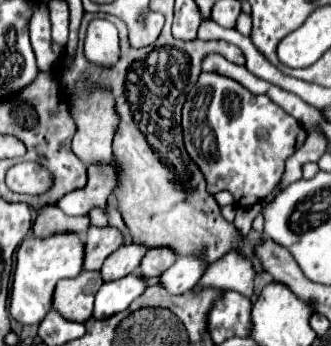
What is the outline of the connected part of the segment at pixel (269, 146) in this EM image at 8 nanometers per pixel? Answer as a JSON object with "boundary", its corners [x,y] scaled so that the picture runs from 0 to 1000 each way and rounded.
{"boundary":[[[659,211],[604,217],[592,251],[562,280],[550,315],[550,367],[562,436],[610,488],[628,529],[628,552],[640,564],[659,552],[689,552],[707,564],[707,581],[725,598],[761,598],[834,552],[858,506],[858,465],[894,436],[894,425],[918,402],[918,373],[906,367],[906,355],[852,309],[822,298],[804,275],[761,275],[707,228],[689,228]]]}

